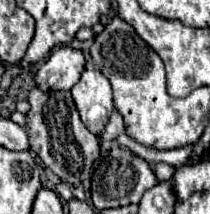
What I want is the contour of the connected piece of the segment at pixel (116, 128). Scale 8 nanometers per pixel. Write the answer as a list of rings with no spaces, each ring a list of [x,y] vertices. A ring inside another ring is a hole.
[[[113,111],[111,117],[109,117],[109,123],[105,125],[105,129],[103,129],[103,133],[101,133],[99,137],[105,139],[105,141],[113,141],[113,139],[117,139],[123,131],[125,131],[125,127],[123,127],[123,117],[121,117],[117,111]]]

